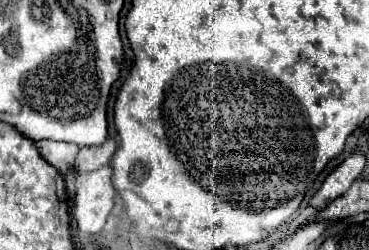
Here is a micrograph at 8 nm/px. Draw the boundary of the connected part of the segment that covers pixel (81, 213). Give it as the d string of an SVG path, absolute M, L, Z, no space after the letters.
M101 166L93 172L75 172L75 210L77 228L89 234L103 230L113 208L115 188L109 178L111 166Z

